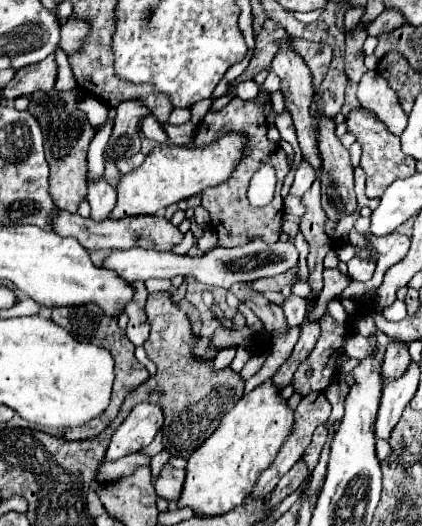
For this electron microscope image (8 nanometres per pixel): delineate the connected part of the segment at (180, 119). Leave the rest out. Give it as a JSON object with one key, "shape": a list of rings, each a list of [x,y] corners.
{"shape":[[[174,108],[170,117],[169,123],[171,125],[180,125],[191,119],[191,112],[188,108]]]}

